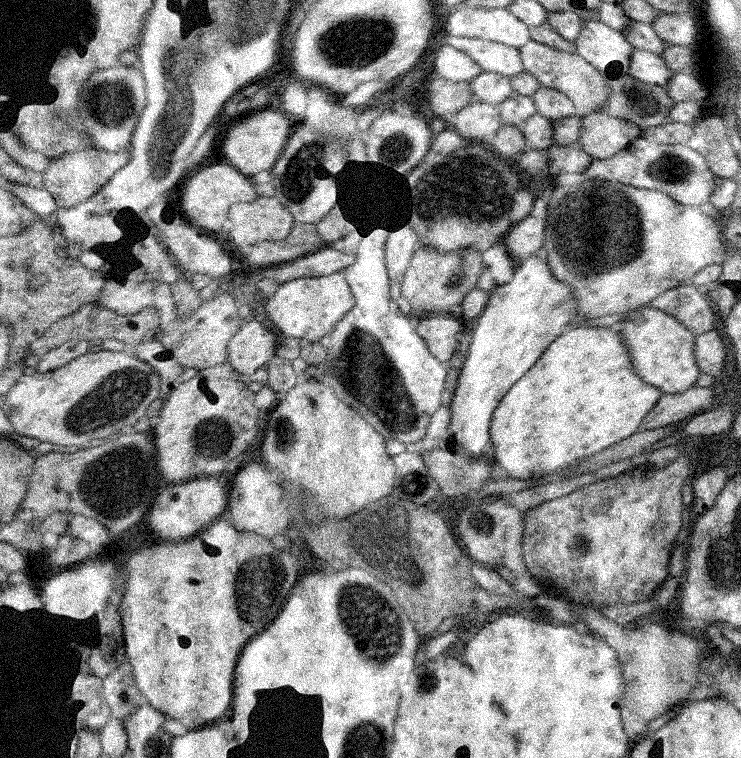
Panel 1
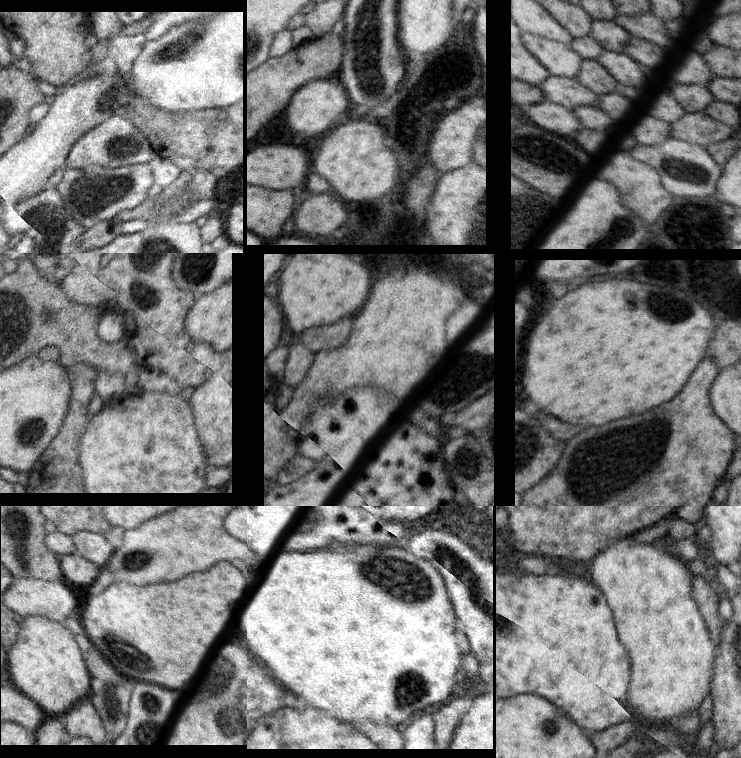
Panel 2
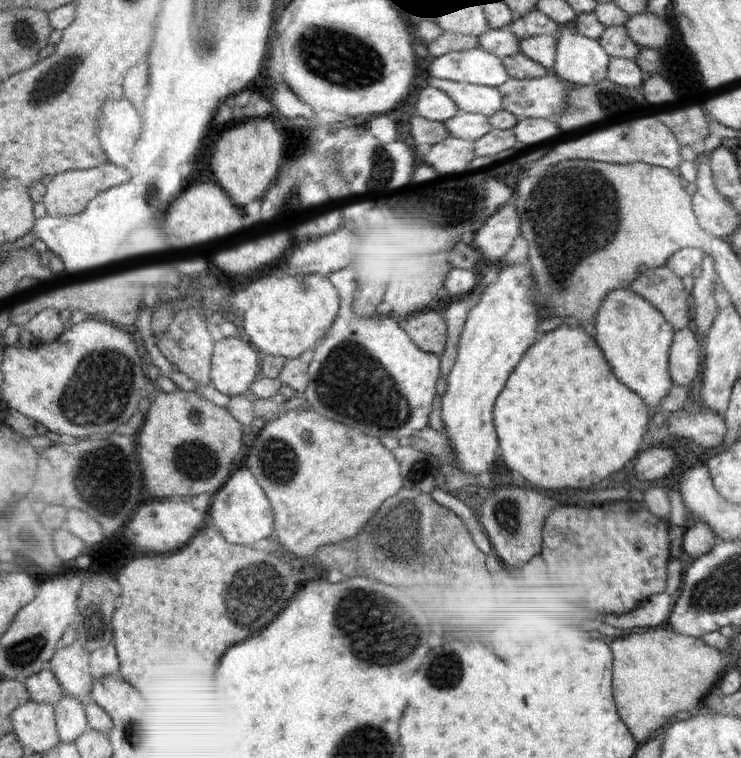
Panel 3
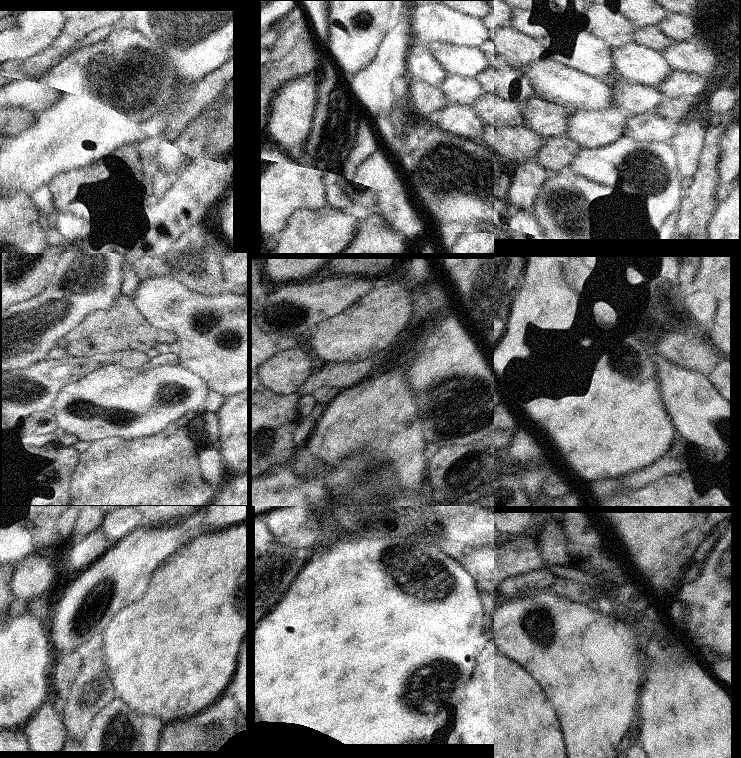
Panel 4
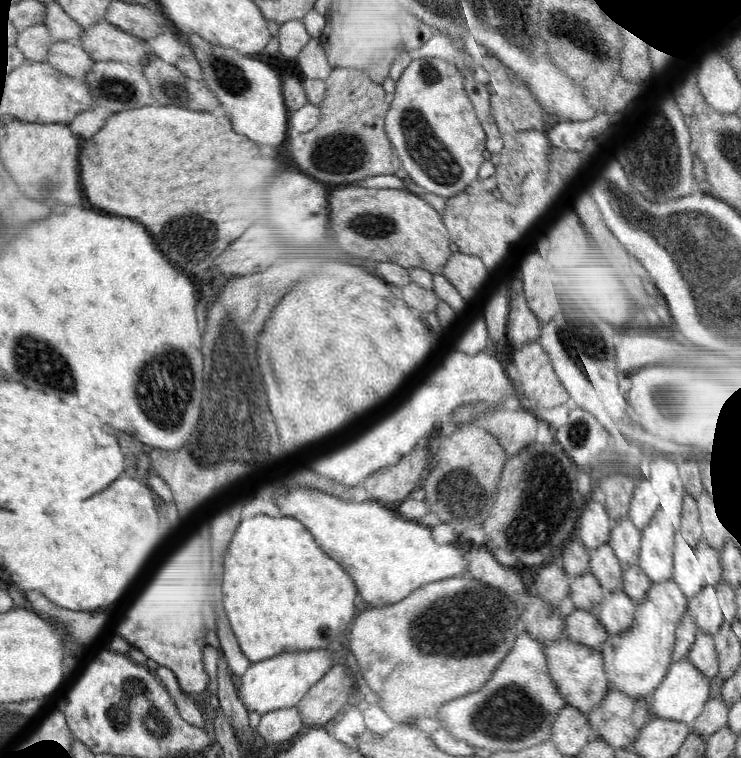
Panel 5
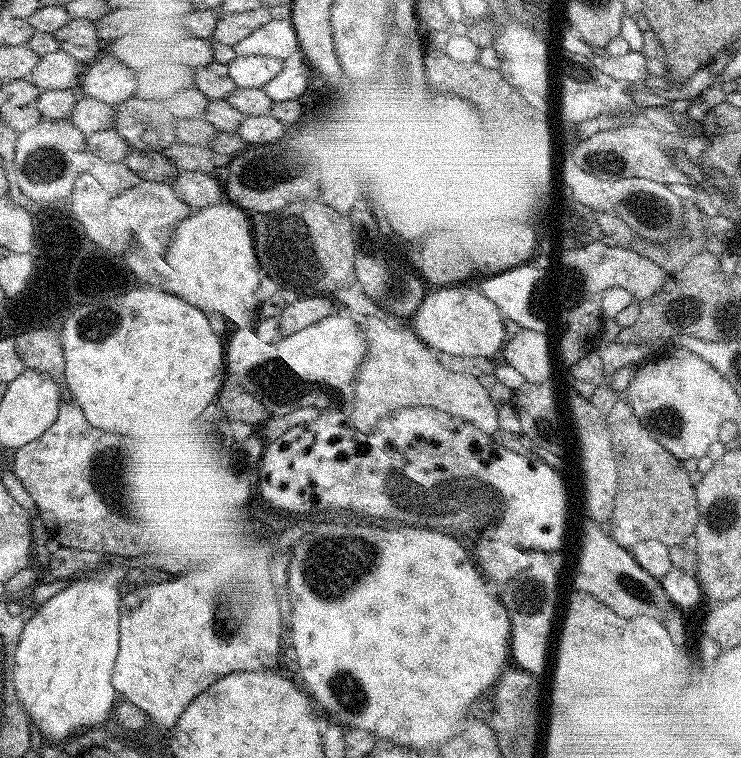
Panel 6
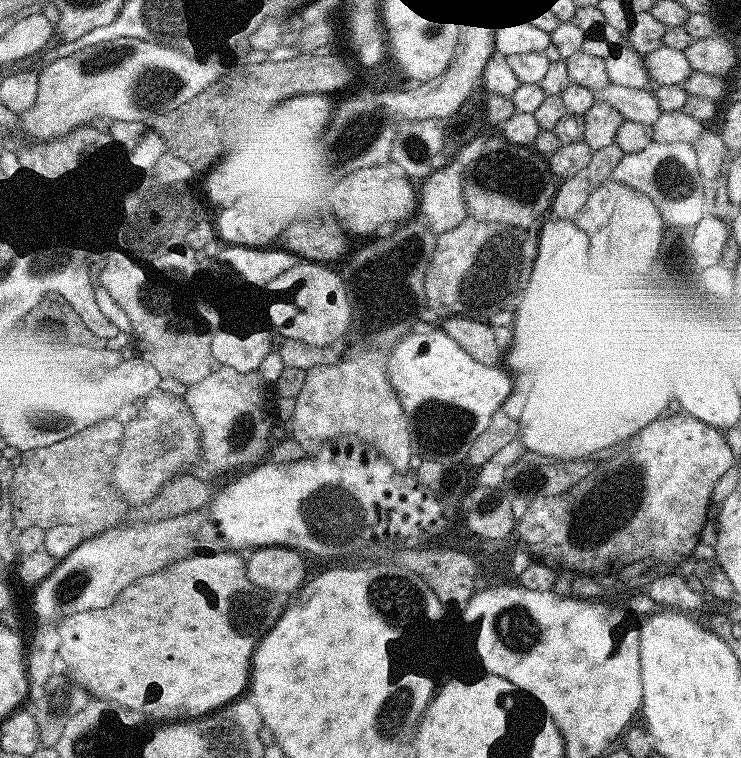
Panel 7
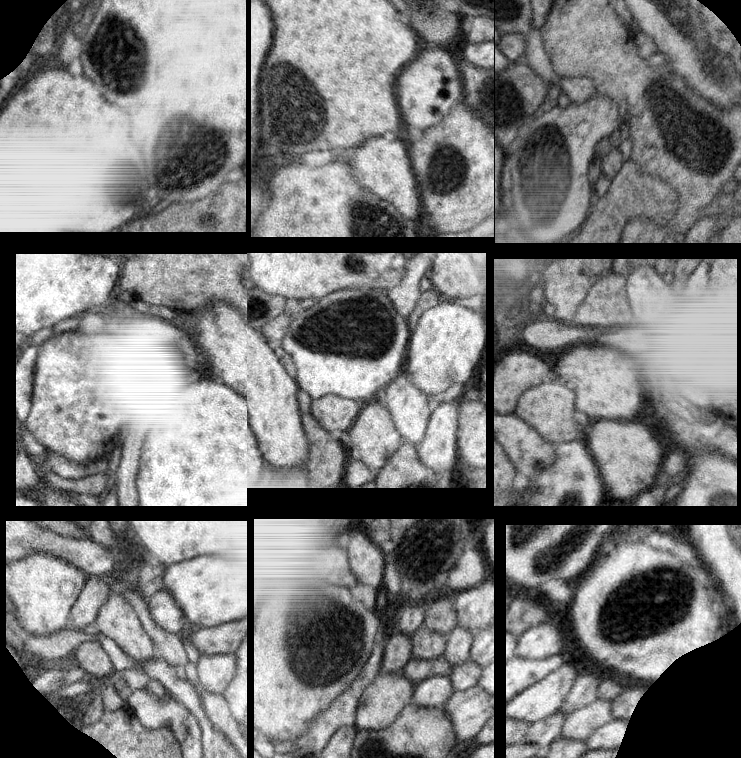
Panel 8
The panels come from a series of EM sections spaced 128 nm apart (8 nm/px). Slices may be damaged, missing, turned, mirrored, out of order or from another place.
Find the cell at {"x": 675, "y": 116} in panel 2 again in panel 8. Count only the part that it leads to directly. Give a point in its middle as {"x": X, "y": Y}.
{"x": 468, "y": 710}

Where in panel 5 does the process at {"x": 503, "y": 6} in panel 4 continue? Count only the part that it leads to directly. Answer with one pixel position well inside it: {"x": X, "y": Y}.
{"x": 706, "y": 614}

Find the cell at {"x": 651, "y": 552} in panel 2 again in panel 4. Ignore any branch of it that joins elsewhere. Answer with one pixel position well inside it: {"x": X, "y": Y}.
{"x": 685, "y": 726}

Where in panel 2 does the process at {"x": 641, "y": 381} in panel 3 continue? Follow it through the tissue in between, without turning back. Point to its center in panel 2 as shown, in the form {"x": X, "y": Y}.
{"x": 740, "y": 397}

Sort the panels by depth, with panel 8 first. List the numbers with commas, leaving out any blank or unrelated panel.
8, 3, 1, 5, 4, 7, 6, 2

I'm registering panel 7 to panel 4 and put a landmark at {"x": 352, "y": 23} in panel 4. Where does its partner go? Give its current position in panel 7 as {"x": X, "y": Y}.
{"x": 409, "y": 36}

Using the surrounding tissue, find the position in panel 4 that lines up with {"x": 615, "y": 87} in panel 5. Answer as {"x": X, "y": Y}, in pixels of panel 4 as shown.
{"x": 41, "y": 251}

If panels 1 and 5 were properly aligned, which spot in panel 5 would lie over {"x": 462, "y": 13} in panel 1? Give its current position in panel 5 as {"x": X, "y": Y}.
{"x": 668, "y": 467}

